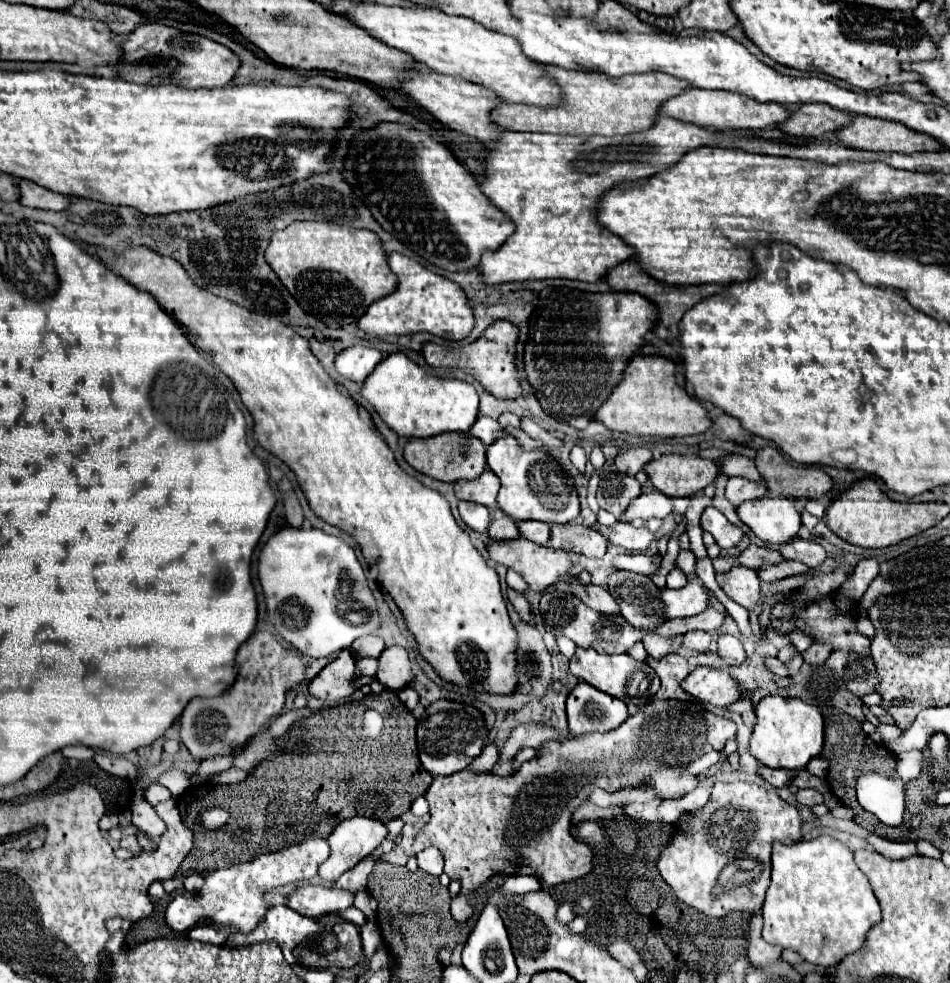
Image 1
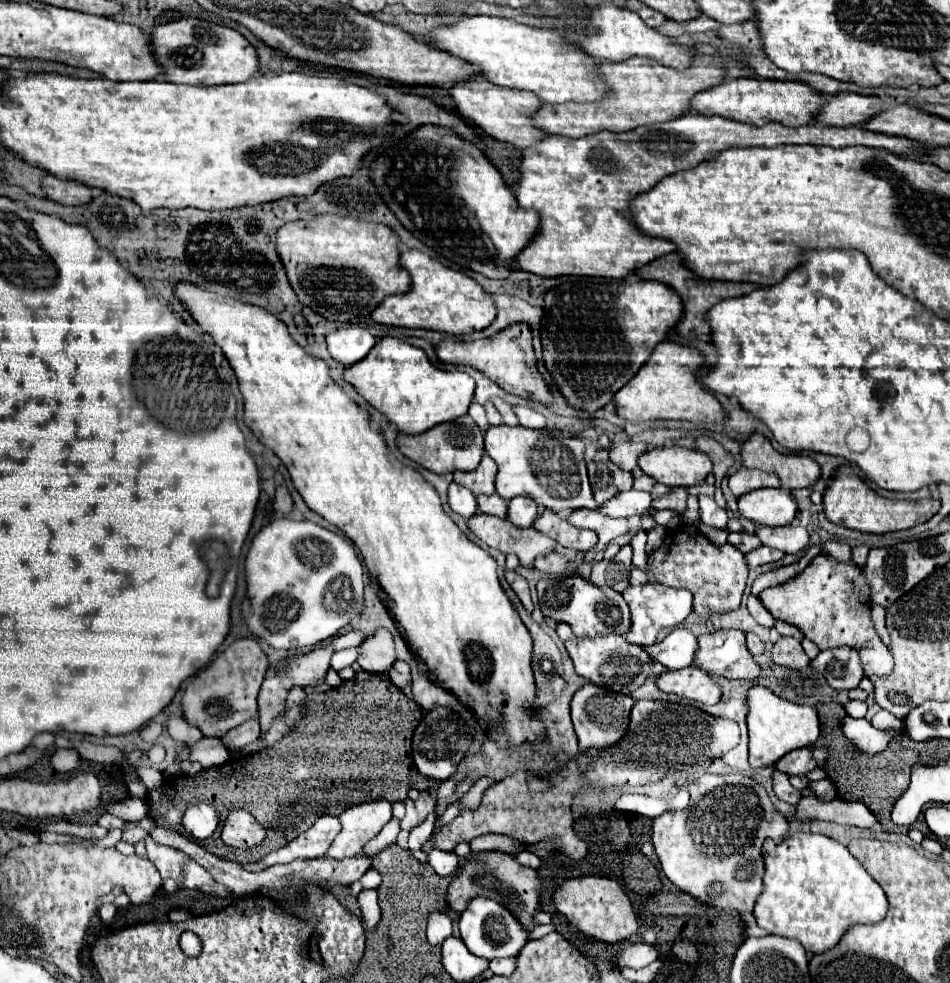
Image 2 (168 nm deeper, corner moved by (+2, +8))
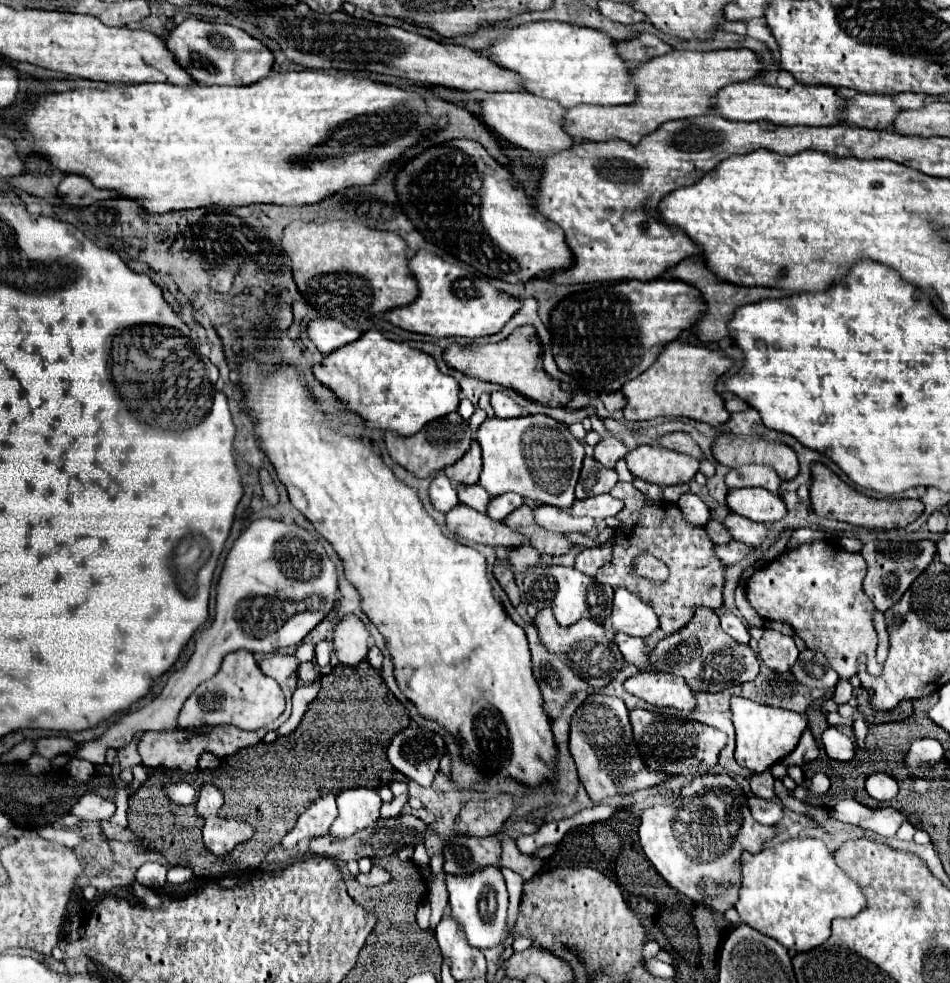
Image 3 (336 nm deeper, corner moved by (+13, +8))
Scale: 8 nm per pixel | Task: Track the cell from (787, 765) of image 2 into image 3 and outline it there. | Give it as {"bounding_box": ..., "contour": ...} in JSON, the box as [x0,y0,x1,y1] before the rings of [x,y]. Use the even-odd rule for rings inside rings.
{"bounding_box":[782,728,818,766],"contour":[[[806,728],[800,742],[798,742],[798,746],[796,746],[796,750],[792,754],[788,754],[788,758],[784,758],[782,764],[784,766],[794,766],[794,764],[802,766],[804,762],[814,760],[816,756],[818,756],[818,744],[816,744],[810,728]]]}

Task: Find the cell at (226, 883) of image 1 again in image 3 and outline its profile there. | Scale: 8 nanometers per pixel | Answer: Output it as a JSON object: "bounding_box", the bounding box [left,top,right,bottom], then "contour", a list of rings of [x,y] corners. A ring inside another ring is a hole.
{"bounding_box":[282,796,336,848],"contour":[[[324,796],[318,798],[294,824],[294,828],[282,838],[284,848],[296,846],[298,840],[302,838],[314,838],[314,836],[324,836],[328,834],[332,822],[336,820],[336,800],[334,796]]]}

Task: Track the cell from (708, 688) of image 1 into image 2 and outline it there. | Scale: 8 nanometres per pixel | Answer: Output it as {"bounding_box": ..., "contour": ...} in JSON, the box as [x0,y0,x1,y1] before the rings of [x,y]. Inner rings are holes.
{"bounding_box":[657,666,721,704],"contour":[[[697,666],[663,672],[657,678],[657,686],[663,692],[685,696],[703,704],[717,704],[721,700],[721,686],[717,680]]]}

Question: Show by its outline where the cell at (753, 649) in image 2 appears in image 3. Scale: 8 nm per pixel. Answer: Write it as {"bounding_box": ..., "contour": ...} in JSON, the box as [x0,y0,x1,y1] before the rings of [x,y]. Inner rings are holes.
{"bounding_box":[720,612,750,644],"contour":[[[724,612],[720,614],[720,624],[722,624],[722,630],[726,634],[730,634],[736,642],[742,642],[742,644],[748,644],[750,641],[750,635],[746,630],[746,624],[740,622],[740,618],[736,614],[730,614],[730,612]],[[734,620],[734,622],[730,622]]]}

